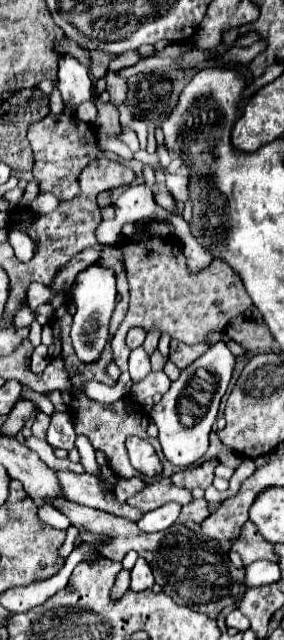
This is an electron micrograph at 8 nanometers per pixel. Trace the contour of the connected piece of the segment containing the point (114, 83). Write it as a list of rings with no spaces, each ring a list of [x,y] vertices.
[[[113,72],[111,74],[107,74],[107,88],[105,88],[107,92],[109,92],[109,96],[111,96],[111,104],[113,106],[121,106],[123,102],[125,102],[125,92],[127,92],[127,84],[125,84],[125,80],[121,80],[121,78],[117,78]]]

